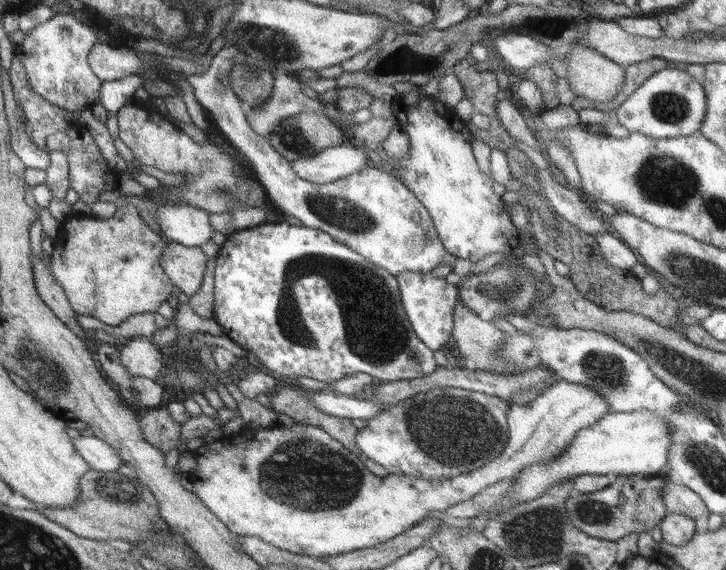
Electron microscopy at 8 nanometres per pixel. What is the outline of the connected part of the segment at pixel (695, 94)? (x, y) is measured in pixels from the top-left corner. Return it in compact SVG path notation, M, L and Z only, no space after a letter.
M670 65L647 78L616 110L610 111L609 116L616 118L630 133L642 133L656 139L690 136L703 128L707 116L707 94L702 90L702 84L688 76L688 72Z

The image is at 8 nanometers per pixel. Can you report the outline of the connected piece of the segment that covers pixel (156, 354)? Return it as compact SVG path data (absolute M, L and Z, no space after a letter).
M152 337L138 338L125 341L119 345L120 364L130 370L132 376L144 376L154 379L160 372L162 360L167 356L162 354L162 348L154 344Z

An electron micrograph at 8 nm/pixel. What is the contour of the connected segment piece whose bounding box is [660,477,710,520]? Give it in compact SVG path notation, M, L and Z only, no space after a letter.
M662 477L660 498L668 513L688 515L694 520L710 515L705 502L693 490L683 484L675 484L668 477Z

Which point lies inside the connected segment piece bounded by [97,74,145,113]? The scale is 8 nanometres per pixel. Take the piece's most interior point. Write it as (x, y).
(114, 94)

